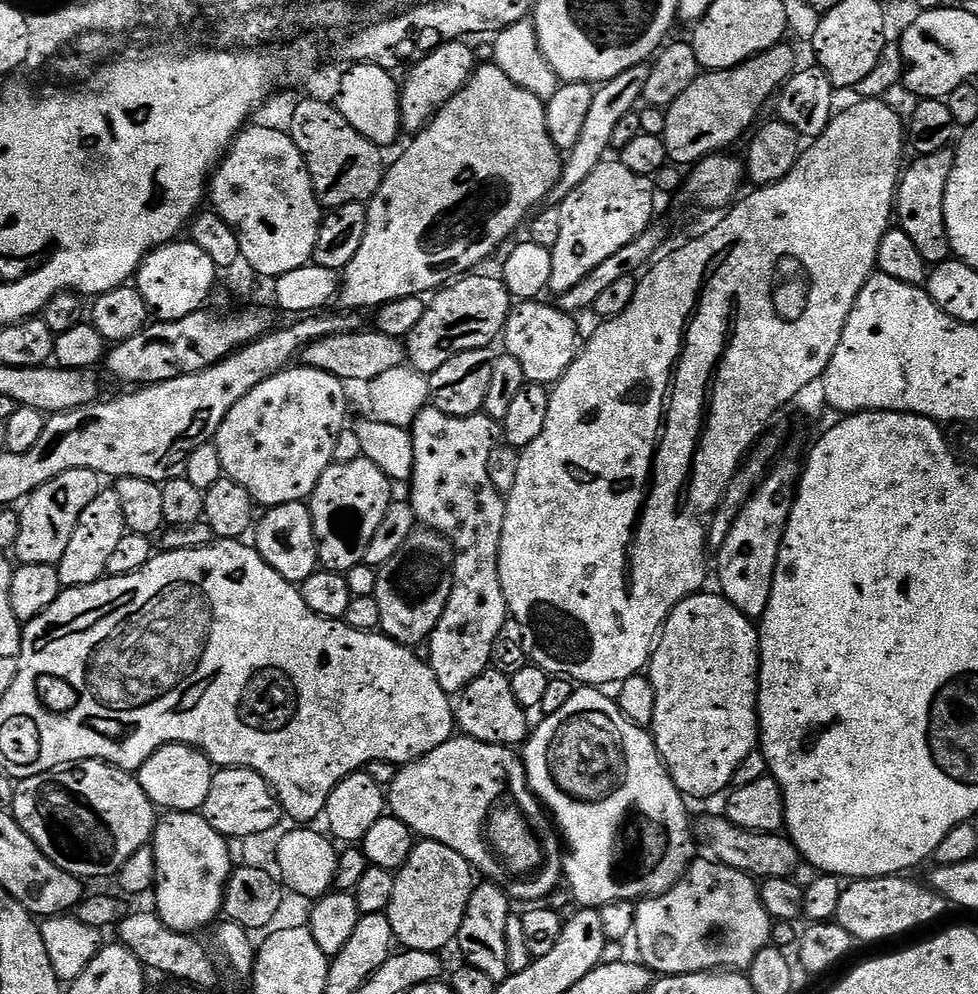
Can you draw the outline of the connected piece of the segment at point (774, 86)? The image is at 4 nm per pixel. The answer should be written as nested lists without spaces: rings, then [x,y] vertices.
[[[781,42],[738,66],[697,76],[664,114],[666,130],[662,139],[669,161],[677,166],[692,166],[706,156],[723,153],[727,144],[734,143],[752,123],[757,123],[764,103],[779,93],[797,68],[795,50],[788,42]]]

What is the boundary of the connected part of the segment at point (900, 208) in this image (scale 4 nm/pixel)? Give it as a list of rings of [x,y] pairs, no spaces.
[[[947,147],[934,154],[916,156],[913,161],[913,164],[911,161],[903,169],[900,186],[896,189],[894,216],[898,226],[910,238],[910,242],[918,246],[918,254],[922,254],[922,258],[929,266],[935,266],[952,256],[944,217],[944,199],[956,154],[951,147]]]

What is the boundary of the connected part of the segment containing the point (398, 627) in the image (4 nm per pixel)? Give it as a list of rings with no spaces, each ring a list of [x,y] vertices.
[[[421,527],[406,538],[402,550],[377,571],[376,601],[382,614],[379,631],[394,642],[409,646],[423,645],[446,610],[452,589],[452,543],[441,532]]]

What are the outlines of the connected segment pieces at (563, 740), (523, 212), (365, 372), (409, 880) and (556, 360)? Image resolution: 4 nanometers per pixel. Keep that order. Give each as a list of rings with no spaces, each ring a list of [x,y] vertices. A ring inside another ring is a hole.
[[[580,686],[569,698],[564,706],[557,713],[544,716],[541,724],[531,729],[530,735],[522,745],[522,759],[524,769],[528,775],[528,784],[532,788],[537,800],[544,805],[550,813],[561,837],[566,845],[564,858],[564,880],[566,888],[572,891],[572,896],[577,900],[577,905],[597,910],[608,903],[622,902],[623,900],[639,902],[649,896],[660,896],[670,889],[688,873],[692,861],[697,859],[698,841],[694,831],[693,817],[688,817],[688,808],[684,793],[676,788],[672,781],[672,775],[668,773],[668,767],[664,765],[664,759],[658,754],[656,741],[653,740],[651,731],[646,728],[639,728],[626,714],[622,714],[619,703],[607,696],[607,691],[596,686]]]
[[[481,63],[473,71],[470,79],[464,83],[464,88],[458,90],[458,94],[454,94],[454,98],[450,98],[450,102],[442,105],[428,125],[409,139],[412,141],[409,142],[408,149],[393,164],[391,161],[387,165],[382,186],[366,204],[368,210],[366,238],[362,238],[362,246],[358,246],[358,254],[354,254],[354,258],[342,272],[342,283],[338,293],[338,304],[344,307],[341,309],[364,310],[360,308],[369,308],[369,310],[375,310],[381,304],[389,304],[398,298],[435,293],[437,290],[453,283],[457,278],[469,275],[473,270],[479,269],[476,267],[487,256],[494,255],[507,242],[508,235],[524,219],[524,223],[529,219],[533,209],[543,205],[549,199],[553,186],[560,181],[562,154],[554,146],[554,142],[546,130],[545,101],[540,100],[534,94],[530,94],[530,90],[522,90],[522,86],[510,82],[510,78],[506,78],[506,74],[502,74],[502,70],[496,63],[487,63]]]
[[[361,330],[334,334],[318,342],[310,342],[310,346],[300,351],[298,360],[305,368],[326,370],[326,374],[334,374],[334,378],[345,382],[369,382],[380,374],[385,374],[386,370],[394,370],[395,367],[403,365],[406,360],[406,348],[397,337],[387,336],[375,330]]]
[[[423,838],[412,845],[410,858],[395,873],[394,898],[386,913],[393,937],[405,949],[439,953],[448,943],[455,941],[472,897],[474,869],[450,846]]]
[[[540,300],[517,303],[502,333],[503,351],[513,356],[522,366],[522,374],[529,384],[555,386],[564,377],[582,347],[582,335],[576,325],[577,317],[561,312],[555,303],[544,304]]]

